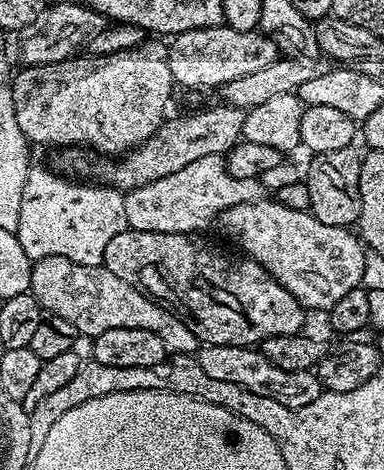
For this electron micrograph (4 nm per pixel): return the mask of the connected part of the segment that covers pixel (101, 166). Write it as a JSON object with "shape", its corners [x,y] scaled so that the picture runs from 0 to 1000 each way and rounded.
{"shape":[[[565,223],[549,234],[516,234],[508,243],[484,243],[477,251],[435,249],[404,285],[385,289],[385,298],[375,298],[349,317],[331,319],[305,340],[286,332],[258,332],[245,323],[216,323],[203,315],[164,317],[161,336],[172,345],[203,345],[216,381],[242,383],[271,396],[294,396],[320,409],[359,402],[417,377],[464,366],[469,357],[482,357],[536,332],[591,330],[612,309],[633,300],[630,274],[641,236],[612,226]]]}

